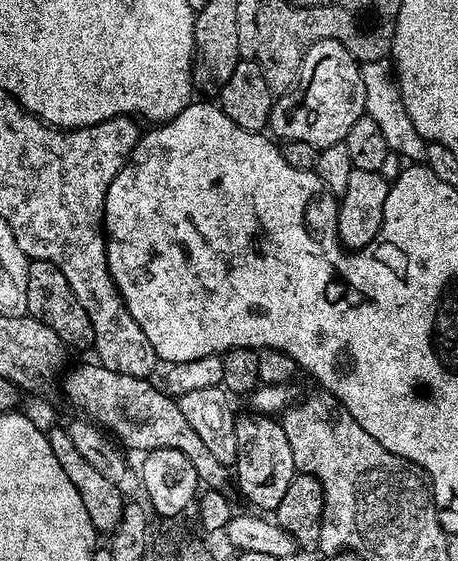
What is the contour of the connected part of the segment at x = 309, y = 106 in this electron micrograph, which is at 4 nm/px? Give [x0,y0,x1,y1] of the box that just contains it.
[267,40,364,150]

